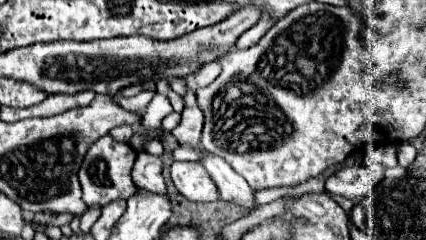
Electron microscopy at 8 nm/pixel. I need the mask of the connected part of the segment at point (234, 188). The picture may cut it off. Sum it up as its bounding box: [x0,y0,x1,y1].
[199,150,255,210]

